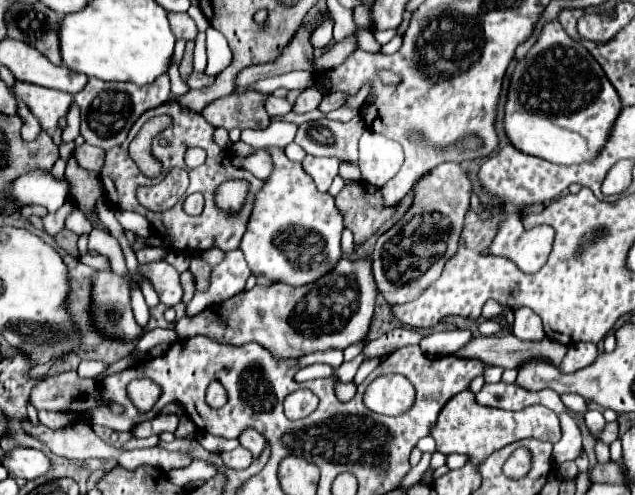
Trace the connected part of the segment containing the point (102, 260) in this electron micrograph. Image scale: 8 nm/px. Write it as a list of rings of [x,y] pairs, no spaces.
[[[84,255],[80,261],[84,265],[90,265],[92,269],[108,269],[110,267],[110,259],[106,255]]]

